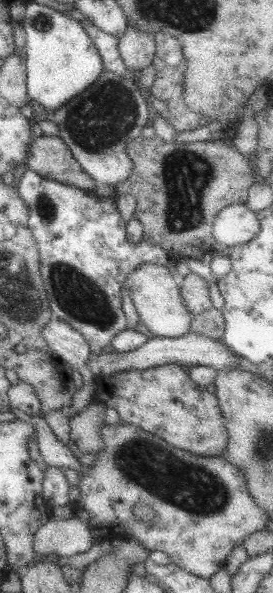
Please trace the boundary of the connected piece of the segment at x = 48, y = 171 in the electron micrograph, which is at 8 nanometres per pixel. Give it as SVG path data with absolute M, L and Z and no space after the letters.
M58 136L32 137L32 144L24 162L28 169L40 176L78 189L94 191L97 185L74 160L70 150Z

